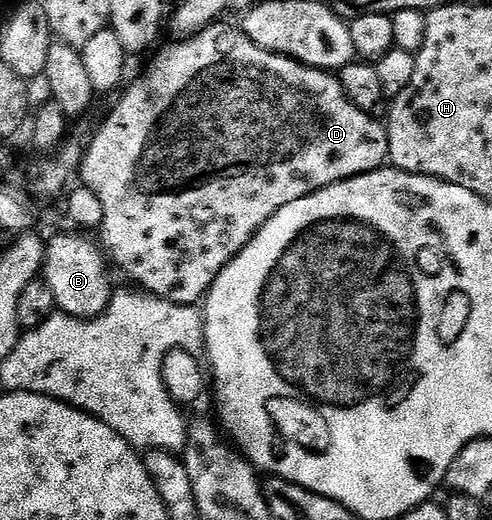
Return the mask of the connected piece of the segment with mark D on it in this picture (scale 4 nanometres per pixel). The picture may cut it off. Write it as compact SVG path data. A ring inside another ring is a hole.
M225 22L208 24L195 34L185 35L177 44L168 44L152 60L152 69L140 76L124 92L124 97L112 108L112 113L104 120L104 125L96 132L96 137L83 149L78 169L83 187L90 188L101 200L102 210L106 210L108 226L118 226L118 232L138 232L148 224L154 234L154 258L162 260L162 284L158 286L155 299L169 305L196 306L207 296L216 275L230 261L237 259L244 249L253 243L258 229L282 206L290 206L298 198L308 196L319 188L361 176L364 172L376 172L389 163L388 129L380 124L371 112L363 112L351 101L339 79L331 71L299 64L291 56L279 56L262 50L246 38L239 27L231 28Z

